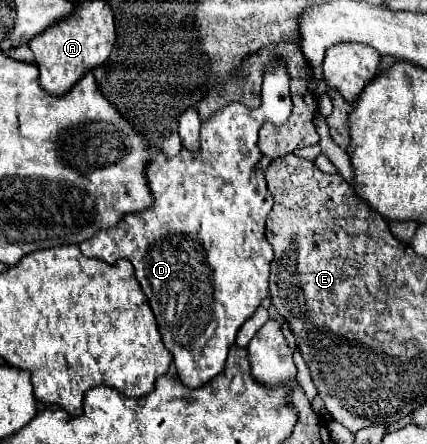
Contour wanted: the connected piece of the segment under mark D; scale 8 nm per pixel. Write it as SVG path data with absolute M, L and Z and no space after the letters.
M288 77L270 79L272 83L270 87L264 87L262 105L258 109L248 109L234 101L216 111L210 119L202 121L202 153L192 153L188 149L182 149L176 157L154 153L156 157L148 163L146 175L156 205L140 213L130 213L116 229L98 231L92 239L80 245L86 257L96 257L106 263L114 263L124 257L134 265L136 279L148 297L152 313L156 315L162 341L174 357L180 381L188 387L202 387L222 373L226 355L236 341L240 325L268 295L274 249L264 235L264 223L272 209L272 195L268 195L264 173L256 169L262 159L258 149L258 129L265 122L282 125L292 113Z

